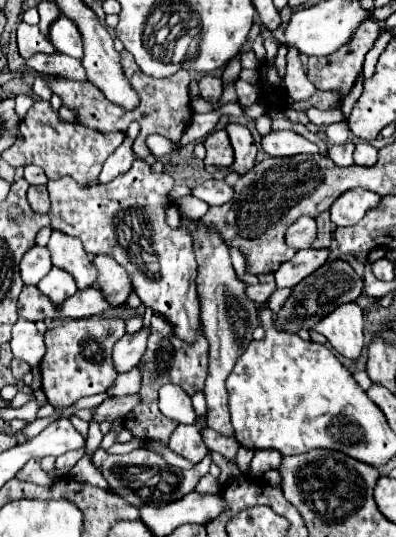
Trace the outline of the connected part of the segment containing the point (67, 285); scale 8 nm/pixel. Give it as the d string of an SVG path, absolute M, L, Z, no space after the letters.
M53 267L53 269L37 283L37 289L39 289L45 297L49 297L49 301L53 301L53 305L61 307L63 301L77 291L77 285L75 285L73 277L71 277L67 271L63 271L63 269L59 269L59 267Z

